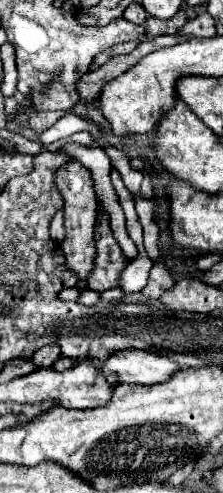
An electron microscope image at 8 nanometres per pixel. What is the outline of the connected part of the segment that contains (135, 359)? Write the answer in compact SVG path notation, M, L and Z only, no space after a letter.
M118 350L102 364L102 374L114 374L116 384L158 384L176 370L176 362L144 350Z

